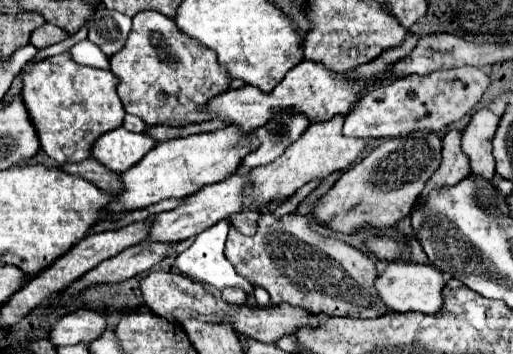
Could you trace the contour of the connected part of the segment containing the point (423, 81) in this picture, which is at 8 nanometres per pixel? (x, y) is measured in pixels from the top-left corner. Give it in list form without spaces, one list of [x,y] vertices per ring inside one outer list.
[[[459,67],[447,71],[435,71],[431,75],[419,77],[411,75],[397,79],[389,85],[381,85],[369,91],[359,105],[345,117],[343,135],[345,137],[397,137],[413,131],[441,131],[443,127],[459,121],[467,111],[471,111],[485,93],[489,77],[479,67]]]

